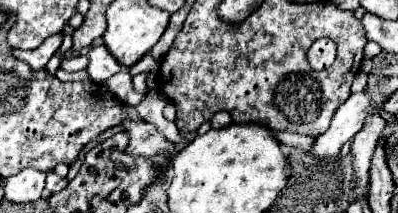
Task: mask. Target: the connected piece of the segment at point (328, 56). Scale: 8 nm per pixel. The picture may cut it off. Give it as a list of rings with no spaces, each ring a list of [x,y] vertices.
[[[320,38],[312,44],[312,48],[308,50],[308,62],[314,70],[324,70],[334,62],[337,53],[337,46],[332,40]]]

